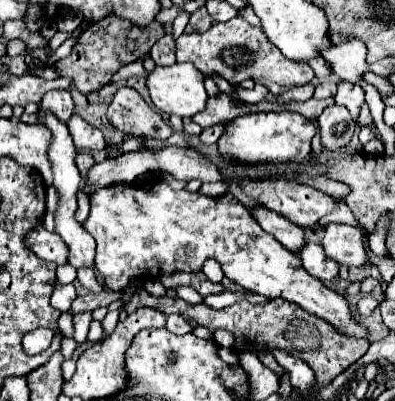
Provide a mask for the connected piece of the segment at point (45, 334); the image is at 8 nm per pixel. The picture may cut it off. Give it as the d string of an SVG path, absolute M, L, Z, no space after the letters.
M46 328L28 332L22 339L23 350L29 355L39 354L49 347L54 335L54 331Z

